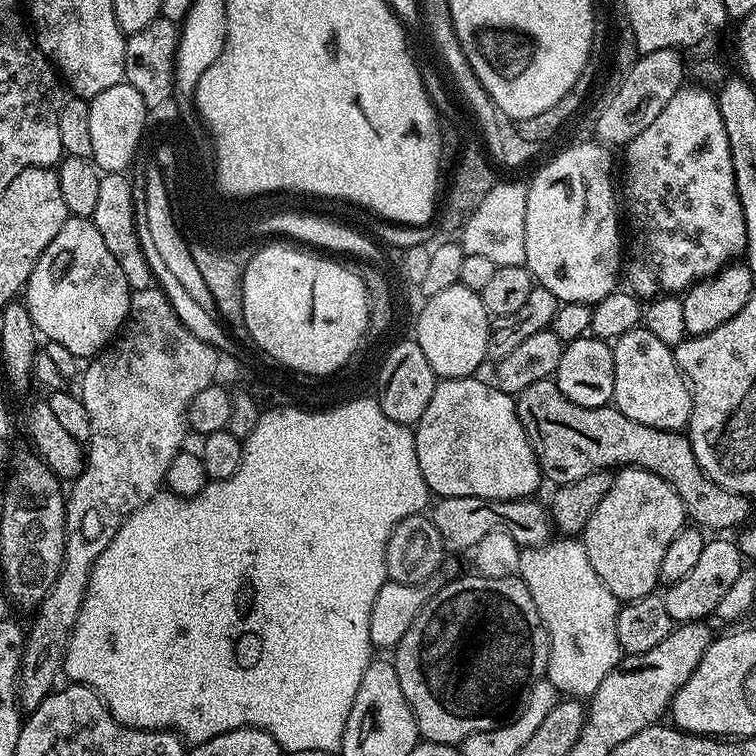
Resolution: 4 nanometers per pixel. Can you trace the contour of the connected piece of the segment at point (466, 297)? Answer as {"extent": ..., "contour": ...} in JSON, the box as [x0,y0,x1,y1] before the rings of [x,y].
{"extent":[414,283,490,380],"contour":[[[458,283],[450,286],[450,290],[427,297],[423,303],[424,309],[416,316],[414,339],[422,346],[422,354],[426,354],[426,362],[430,362],[437,377],[453,380],[479,373],[484,360],[489,359],[490,331],[490,317],[486,306],[482,306],[480,293],[466,290],[466,286]]]}

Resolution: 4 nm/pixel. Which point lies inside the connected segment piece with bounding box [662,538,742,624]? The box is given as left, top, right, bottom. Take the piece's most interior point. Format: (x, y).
(691, 599)

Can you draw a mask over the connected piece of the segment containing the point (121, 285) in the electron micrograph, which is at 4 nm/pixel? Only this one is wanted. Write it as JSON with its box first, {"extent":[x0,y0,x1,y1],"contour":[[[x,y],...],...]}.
{"extent":[22,216,130,358],"contour":[[[69,216],[62,230],[54,234],[54,242],[42,250],[24,286],[22,303],[30,310],[37,333],[45,341],[53,340],[58,342],[58,346],[66,346],[66,350],[70,350],[70,354],[77,358],[91,358],[99,356],[124,327],[124,321],[128,318],[129,295],[130,289],[122,269],[118,267],[118,262],[114,262],[114,254],[110,254],[106,242],[102,242],[98,226],[94,226],[91,219]]]}

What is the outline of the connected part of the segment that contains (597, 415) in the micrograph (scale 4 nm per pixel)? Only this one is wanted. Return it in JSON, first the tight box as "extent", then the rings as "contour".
{"extent":[515,379,753,534],"contour":[[[555,379],[539,380],[526,390],[522,390],[515,397],[516,413],[522,422],[522,430],[526,430],[526,438],[530,438],[530,446],[538,458],[541,477],[548,480],[552,486],[578,482],[578,478],[586,478],[586,474],[603,472],[605,470],[619,470],[629,466],[645,468],[658,474],[682,498],[687,519],[701,529],[713,528],[713,533],[720,534],[723,528],[739,529],[749,519],[753,505],[747,496],[739,496],[733,492],[722,490],[722,486],[715,484],[698,466],[694,458],[694,450],[690,446],[687,435],[680,432],[667,432],[650,426],[642,426],[642,422],[634,422],[634,418],[626,418],[615,406],[602,408],[587,408],[578,406],[558,390]]]}

